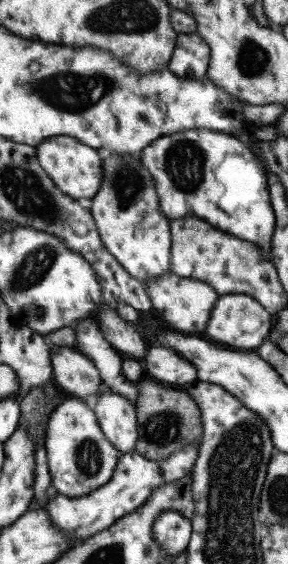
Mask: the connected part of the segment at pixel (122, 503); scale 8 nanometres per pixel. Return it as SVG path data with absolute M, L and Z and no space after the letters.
M185 445L178 451L174 451L169 457L159 461L146 460L134 450L128 451L128 453L121 454L105 485L81 497L70 498L66 495L55 494L48 498L43 508L52 524L58 527L62 533L66 533L70 539L74 539L72 543L75 545L82 543L145 503L156 487L182 478L191 471L196 455L197 446Z

